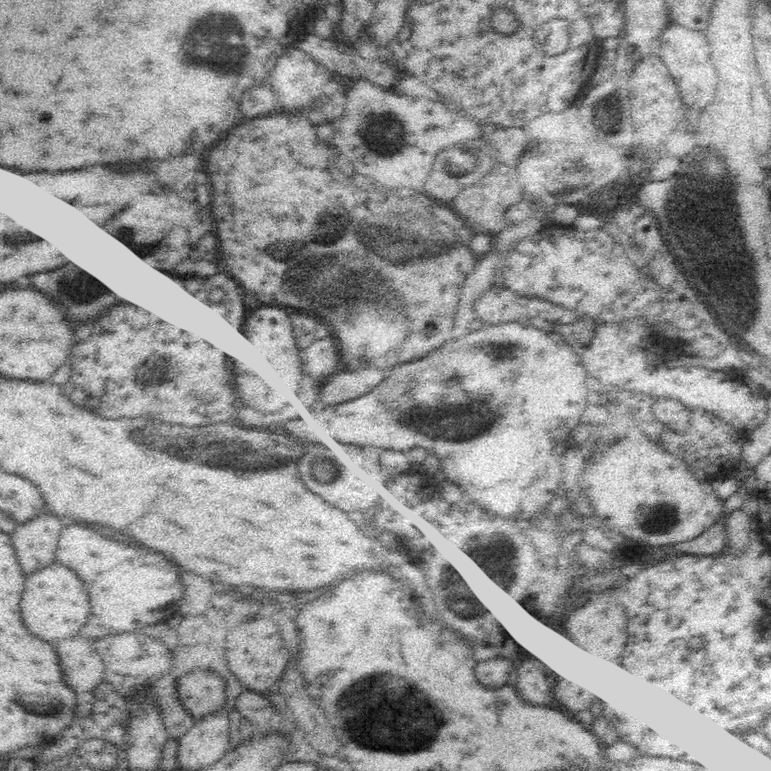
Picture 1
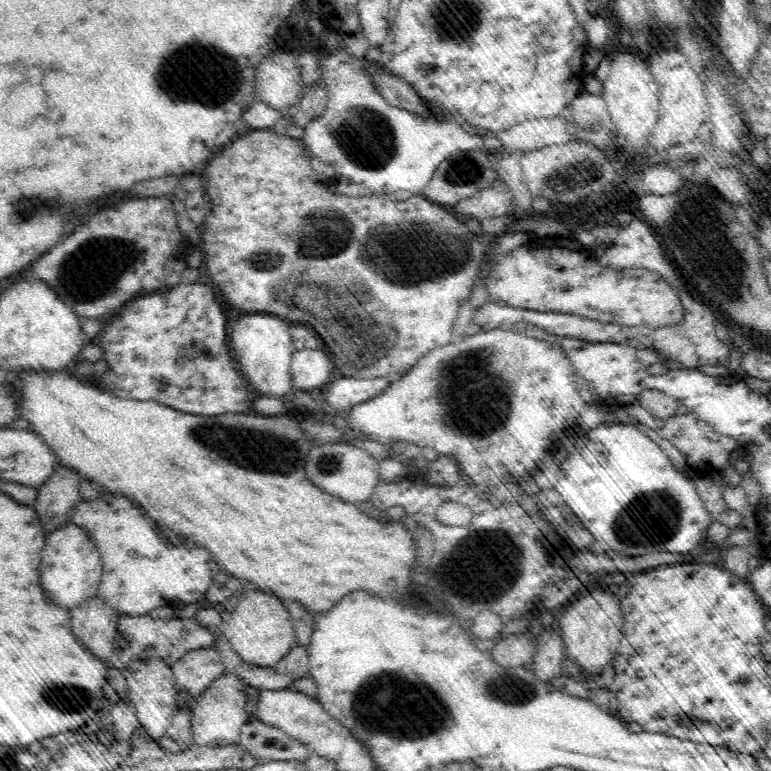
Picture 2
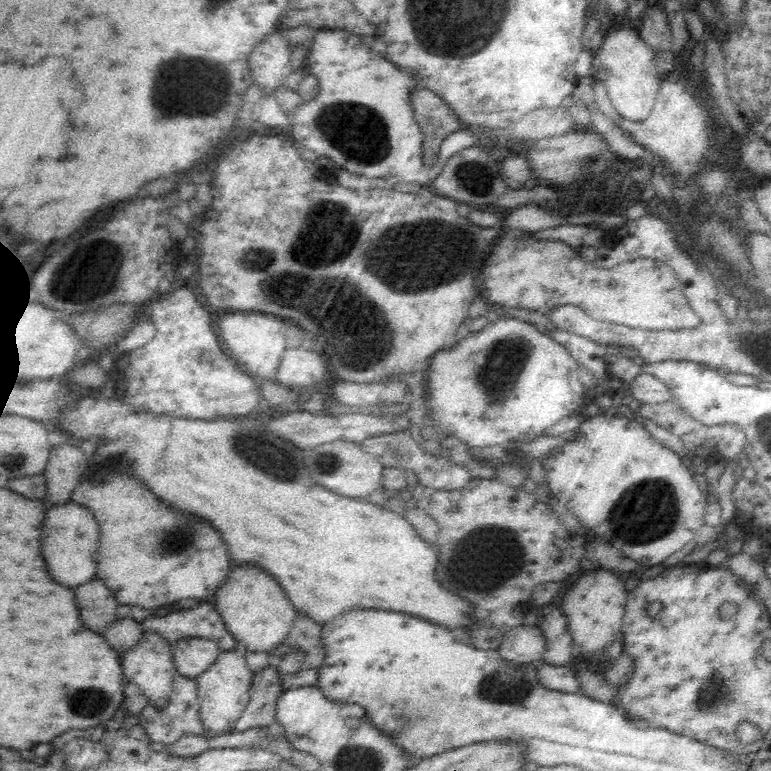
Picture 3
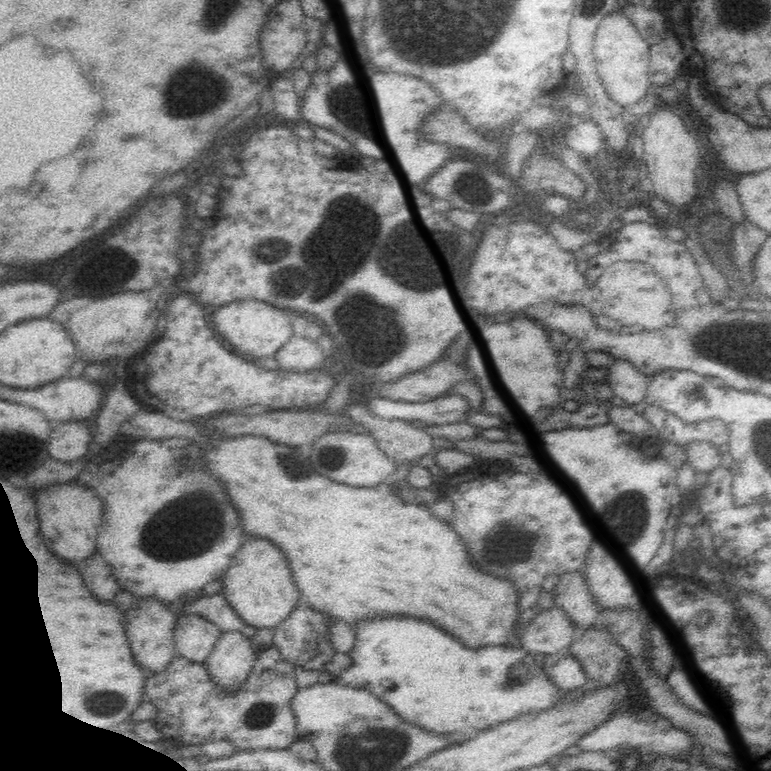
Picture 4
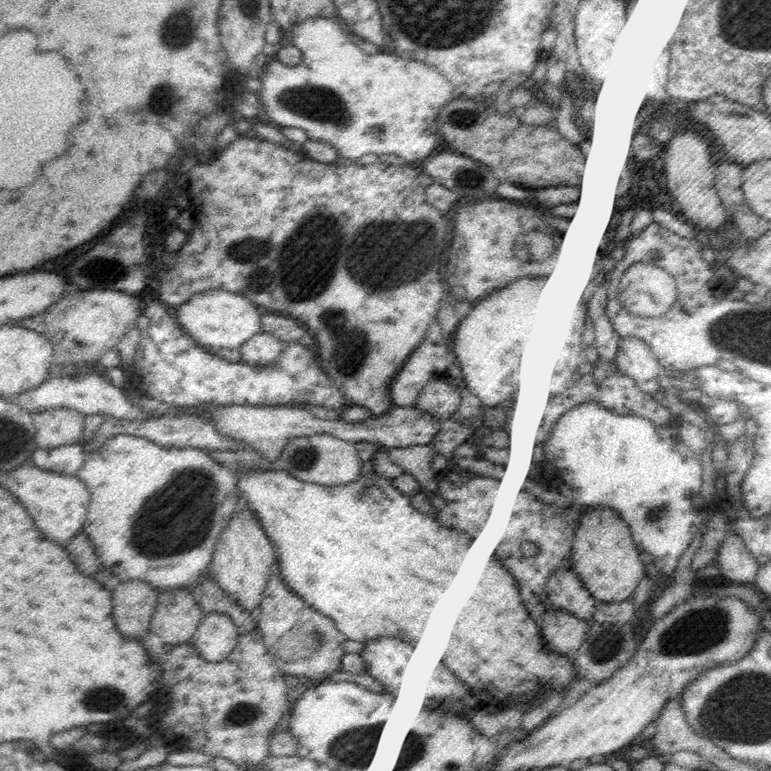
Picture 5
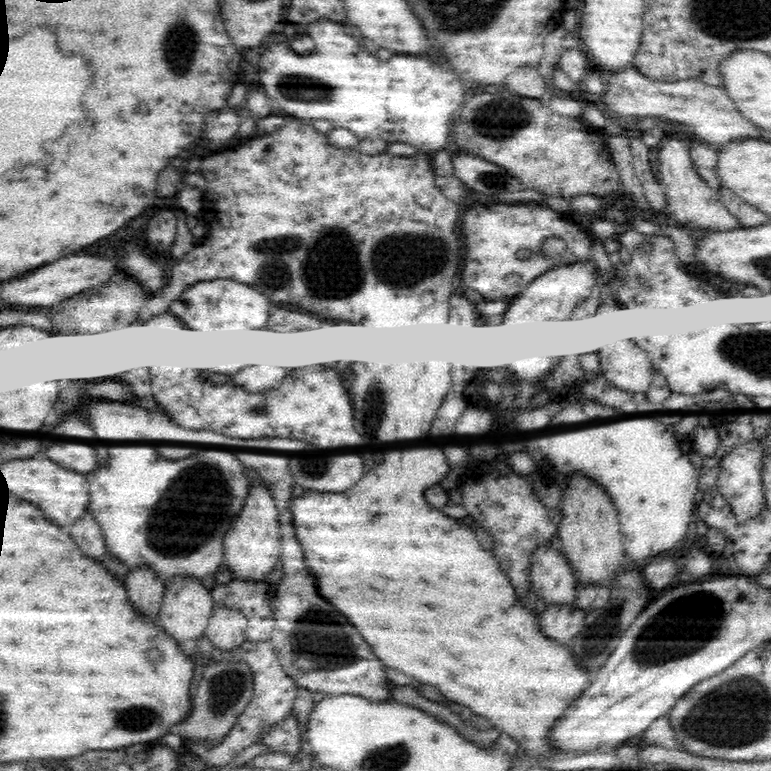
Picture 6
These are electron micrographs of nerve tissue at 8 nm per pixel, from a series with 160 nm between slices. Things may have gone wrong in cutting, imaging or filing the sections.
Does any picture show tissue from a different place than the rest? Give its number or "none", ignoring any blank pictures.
none

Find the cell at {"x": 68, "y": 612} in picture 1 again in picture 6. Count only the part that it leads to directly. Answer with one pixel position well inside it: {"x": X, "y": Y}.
{"x": 63, "y": 496}

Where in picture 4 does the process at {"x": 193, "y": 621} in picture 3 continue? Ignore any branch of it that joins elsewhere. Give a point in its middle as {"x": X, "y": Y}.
{"x": 215, "y": 608}

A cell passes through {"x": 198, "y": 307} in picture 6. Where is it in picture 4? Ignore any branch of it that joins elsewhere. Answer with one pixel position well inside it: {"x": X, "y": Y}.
{"x": 257, "y": 330}

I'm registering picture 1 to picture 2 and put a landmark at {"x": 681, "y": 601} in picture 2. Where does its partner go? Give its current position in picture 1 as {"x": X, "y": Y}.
{"x": 690, "y": 589}

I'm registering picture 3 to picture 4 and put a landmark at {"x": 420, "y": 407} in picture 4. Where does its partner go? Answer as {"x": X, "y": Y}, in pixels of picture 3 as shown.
{"x": 406, "y": 415}

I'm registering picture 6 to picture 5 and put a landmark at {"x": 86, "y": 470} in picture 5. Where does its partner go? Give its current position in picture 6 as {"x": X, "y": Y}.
{"x": 92, "y": 469}

